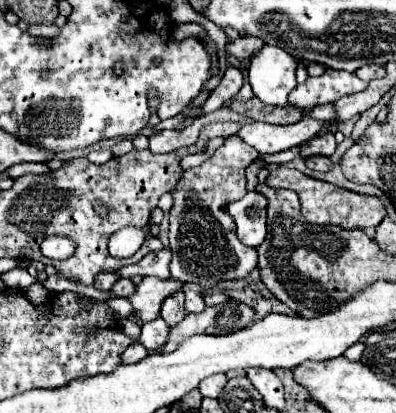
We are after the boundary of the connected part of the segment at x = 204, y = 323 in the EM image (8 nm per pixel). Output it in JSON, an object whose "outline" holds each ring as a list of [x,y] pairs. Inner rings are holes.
{"outline":[[[227,301],[215,307],[207,307],[201,313],[189,313],[185,319],[169,331],[169,341],[161,349],[165,353],[175,351],[187,337],[197,335],[197,333],[207,333],[207,335],[223,335],[223,333],[235,333],[239,329],[245,329],[253,321],[255,311],[237,301]]]}

